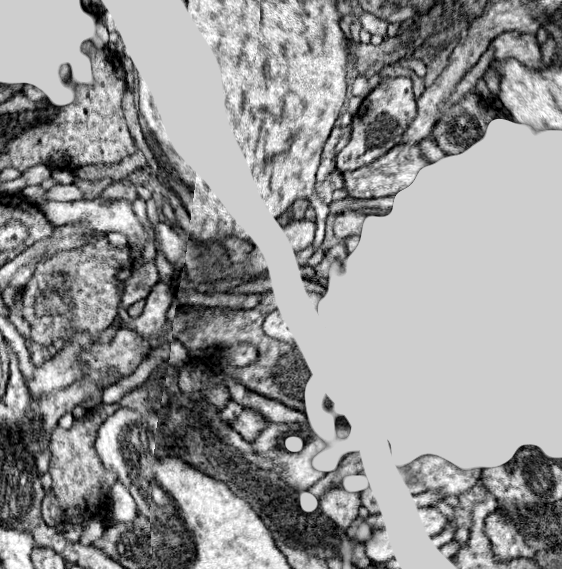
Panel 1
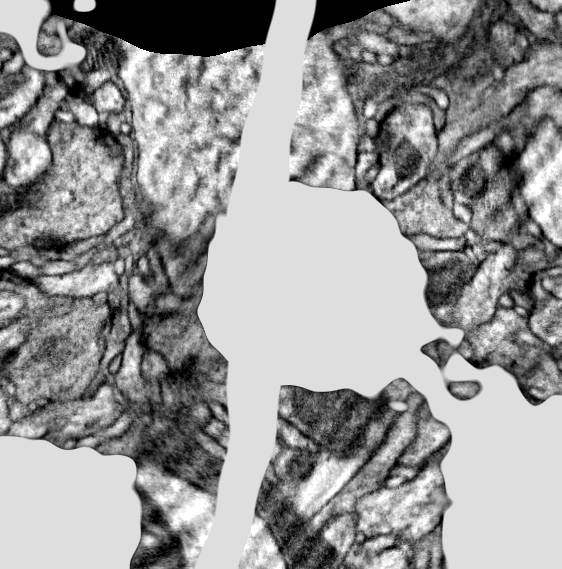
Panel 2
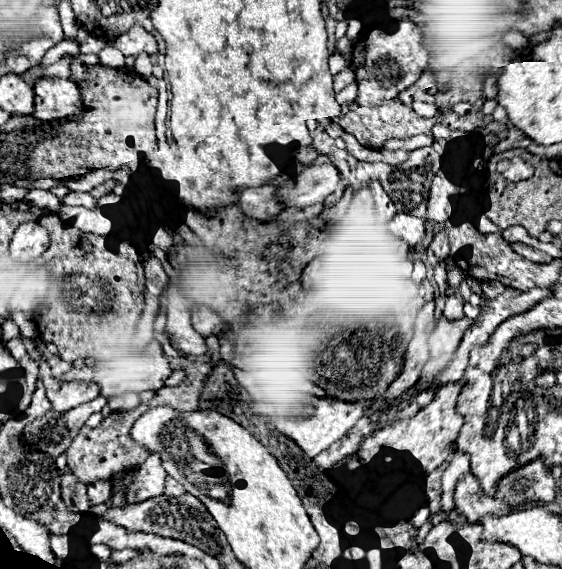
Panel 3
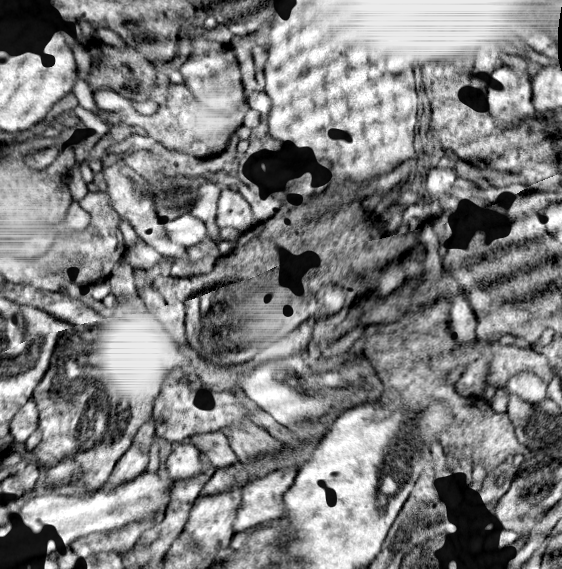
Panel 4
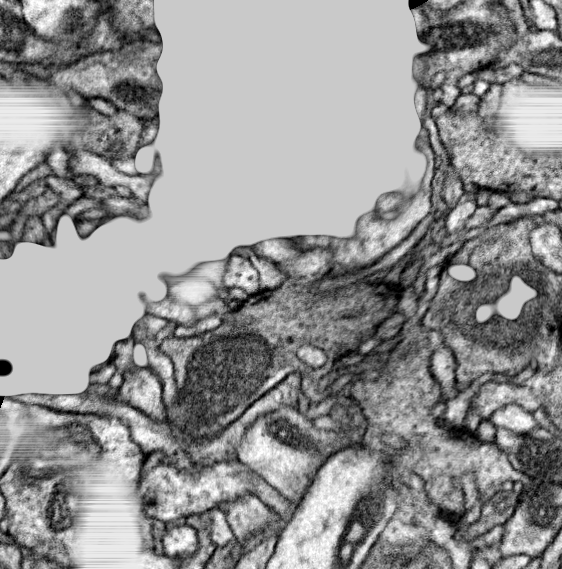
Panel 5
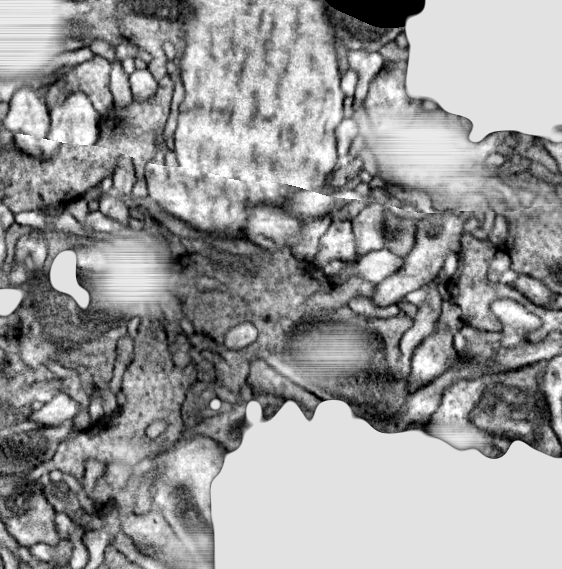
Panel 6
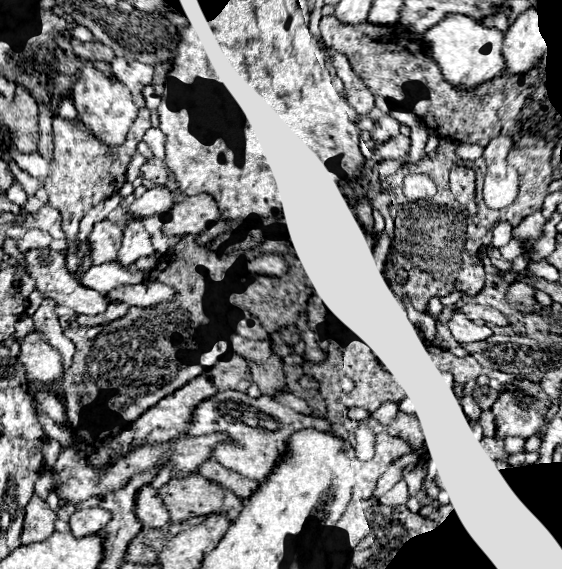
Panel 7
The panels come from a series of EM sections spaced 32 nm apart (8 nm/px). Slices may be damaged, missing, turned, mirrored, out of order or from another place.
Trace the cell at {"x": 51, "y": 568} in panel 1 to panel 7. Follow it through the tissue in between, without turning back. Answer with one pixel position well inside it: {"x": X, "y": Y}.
{"x": 514, "y": 445}

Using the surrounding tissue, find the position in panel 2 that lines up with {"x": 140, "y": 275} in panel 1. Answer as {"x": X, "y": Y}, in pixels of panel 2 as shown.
{"x": 117, "y": 330}

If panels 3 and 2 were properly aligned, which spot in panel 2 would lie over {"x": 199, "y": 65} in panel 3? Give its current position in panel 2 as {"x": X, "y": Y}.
{"x": 163, "y": 121}

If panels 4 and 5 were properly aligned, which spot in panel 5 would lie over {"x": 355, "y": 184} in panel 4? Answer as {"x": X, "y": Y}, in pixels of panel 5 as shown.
{"x": 362, "y": 264}

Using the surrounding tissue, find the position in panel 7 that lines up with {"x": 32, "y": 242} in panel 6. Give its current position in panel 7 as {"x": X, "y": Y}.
{"x": 463, "y": 176}

